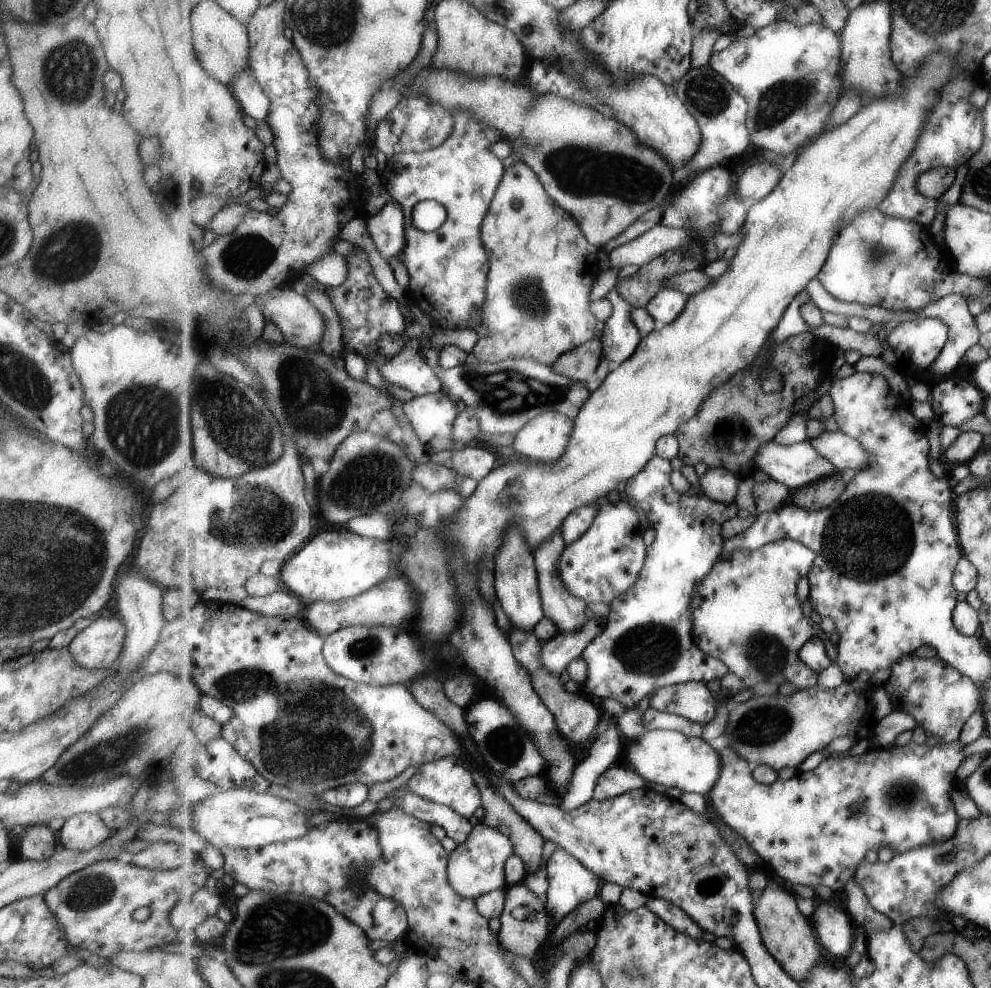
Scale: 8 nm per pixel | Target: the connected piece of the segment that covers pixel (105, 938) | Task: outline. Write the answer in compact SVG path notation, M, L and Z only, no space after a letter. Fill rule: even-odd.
M200 856L191 866L183 865L157 870L122 863L117 858L101 859L68 874L42 895L45 904L65 931L66 941L73 948L85 948L91 955L97 954L101 958L109 959L119 951L146 951L155 947L175 947L175 928L168 919L170 910L177 901L182 901L184 898L191 900L198 890L206 886L214 862L213 856ZM139 906L149 909L149 916L143 922L135 921L131 917L133 910Z

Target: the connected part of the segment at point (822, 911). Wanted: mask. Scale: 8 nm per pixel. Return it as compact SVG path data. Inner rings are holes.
M823 902L811 921L820 936L821 944L825 944L833 954L845 958L855 940L855 923L847 911L839 910L833 902Z

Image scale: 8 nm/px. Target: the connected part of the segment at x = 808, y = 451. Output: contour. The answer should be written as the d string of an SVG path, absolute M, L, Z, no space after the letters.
M773 439L760 448L756 454L755 462L759 470L770 475L775 481L787 485L791 490L803 488L808 484L816 483L818 480L839 472L834 467L833 462L817 452L817 449L809 440L794 445L780 445Z

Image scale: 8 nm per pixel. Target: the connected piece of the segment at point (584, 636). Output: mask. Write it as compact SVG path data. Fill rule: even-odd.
M594 616L581 630L572 633L559 632L553 640L543 644L541 649L543 664L551 672L561 674L574 658L583 654L586 646L591 644L606 626L607 620Z

